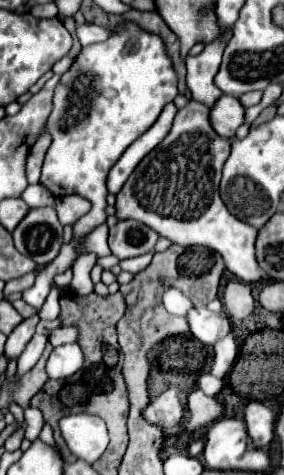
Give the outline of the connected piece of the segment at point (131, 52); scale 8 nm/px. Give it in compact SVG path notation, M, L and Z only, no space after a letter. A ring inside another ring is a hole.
M121 23L113 29L113 35L95 45L83 47L77 55L71 71L63 73L61 83L55 89L53 111L47 119L49 133L53 137L45 161L39 183L45 185L55 197L63 197L69 193L77 193L89 199L92 208L89 213L73 224L73 239L83 239L89 231L93 231L99 223L105 221L107 209L107 175L111 167L119 161L127 145L131 145L137 137L141 137L159 117L163 107L177 97L177 75L171 59L165 53L165 45L157 35L141 31L135 23Z

